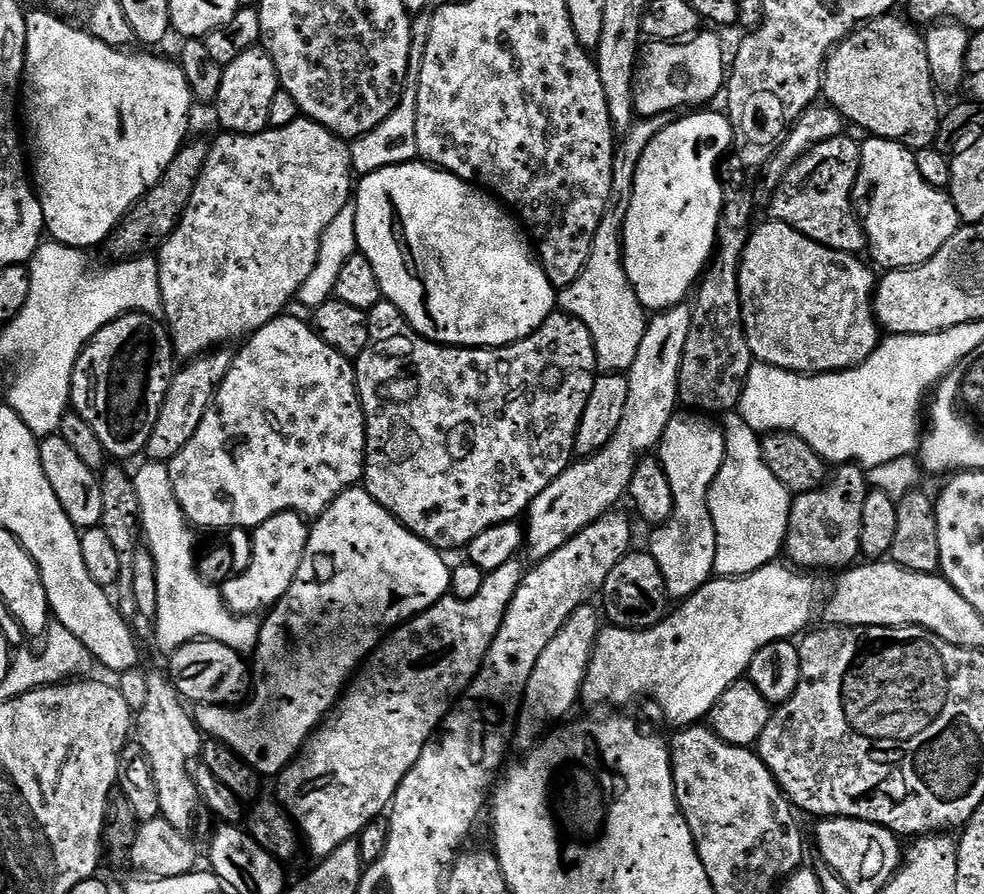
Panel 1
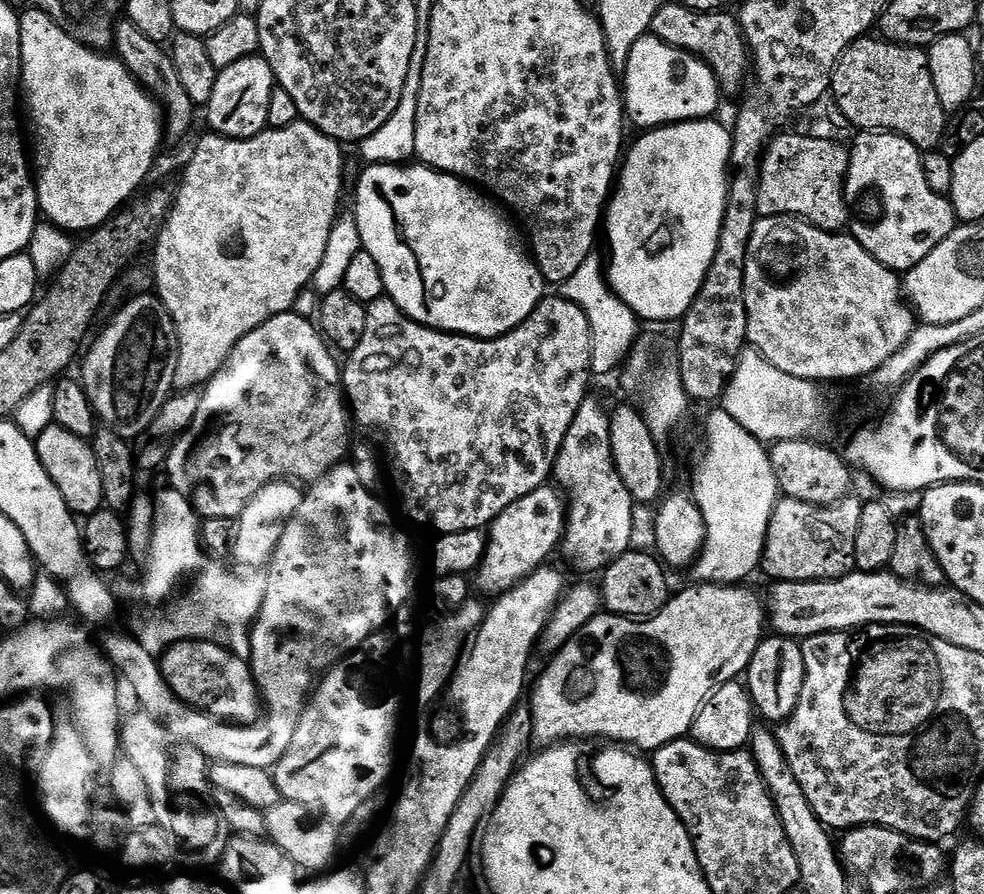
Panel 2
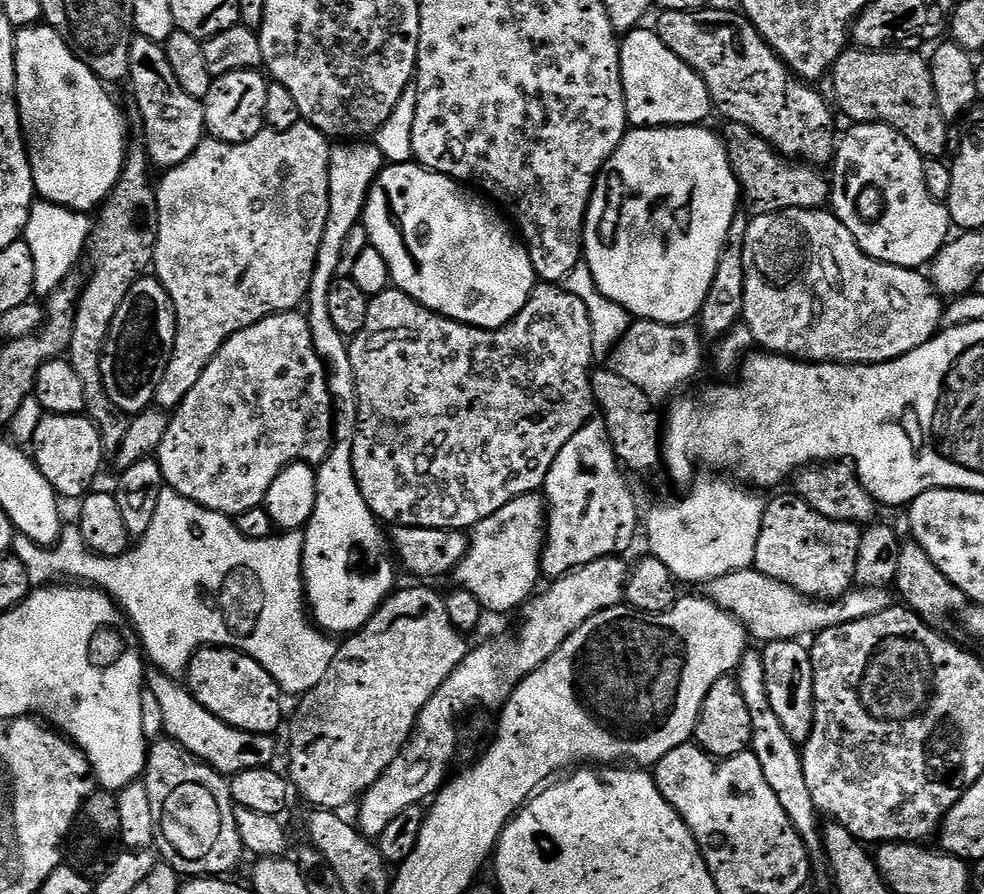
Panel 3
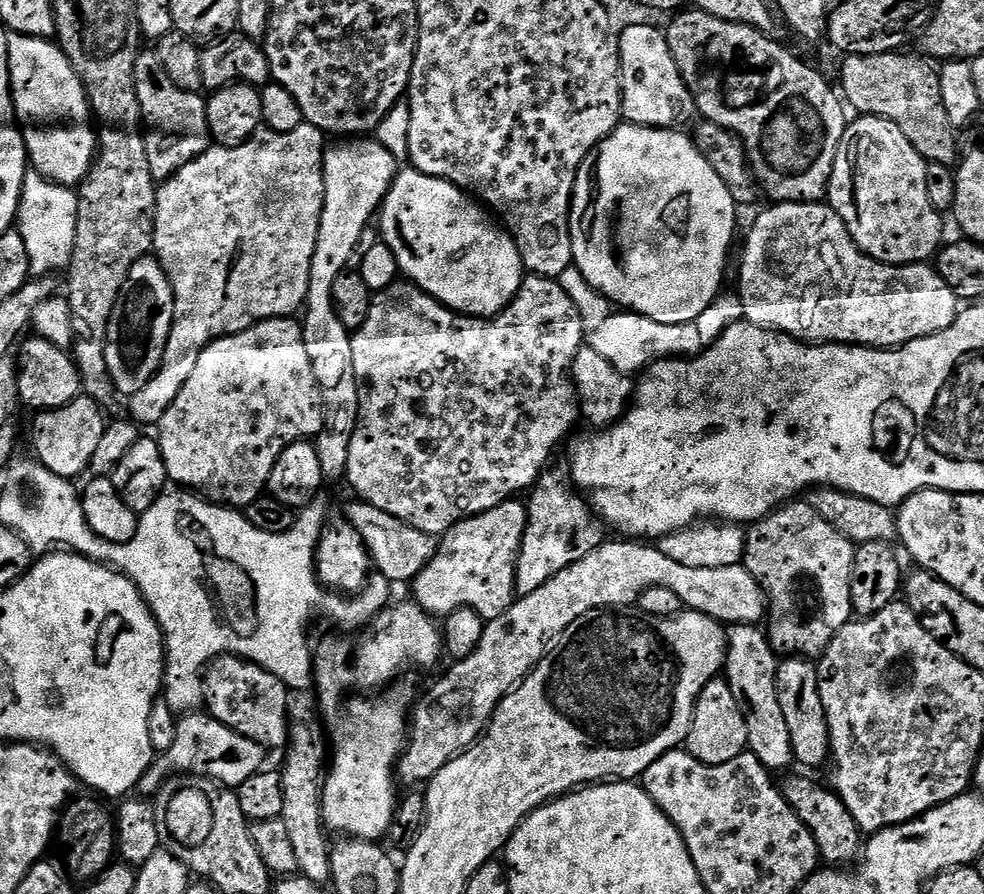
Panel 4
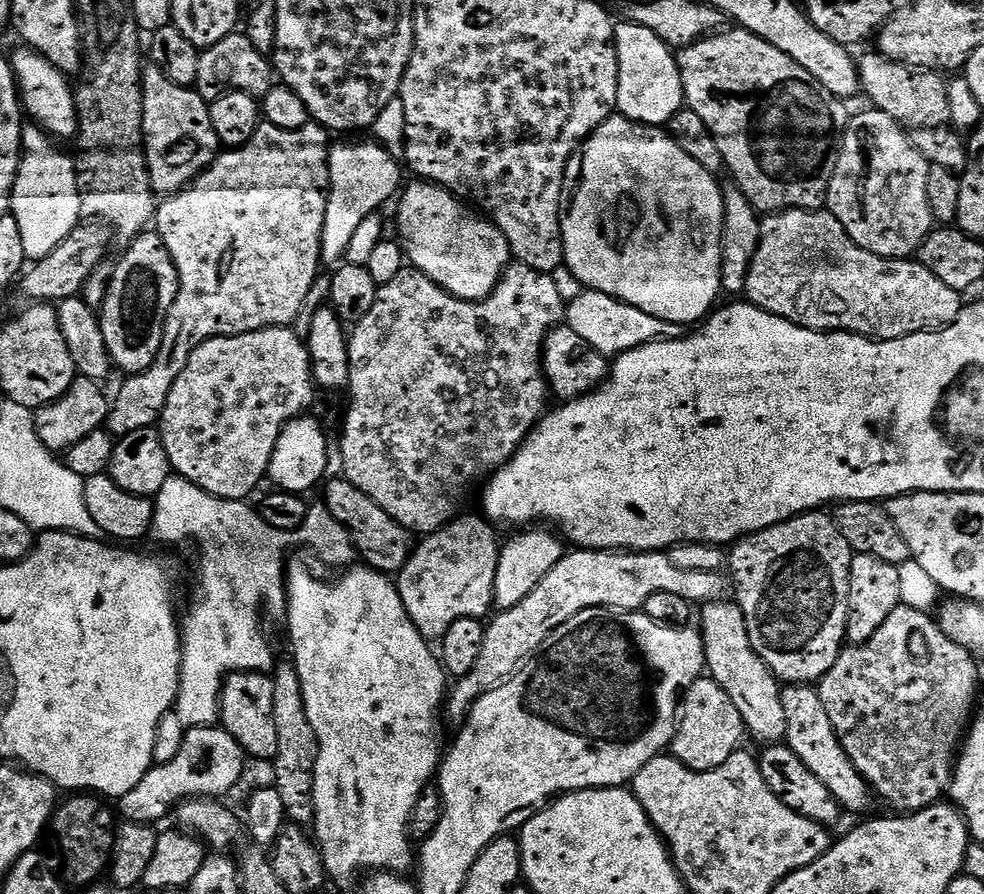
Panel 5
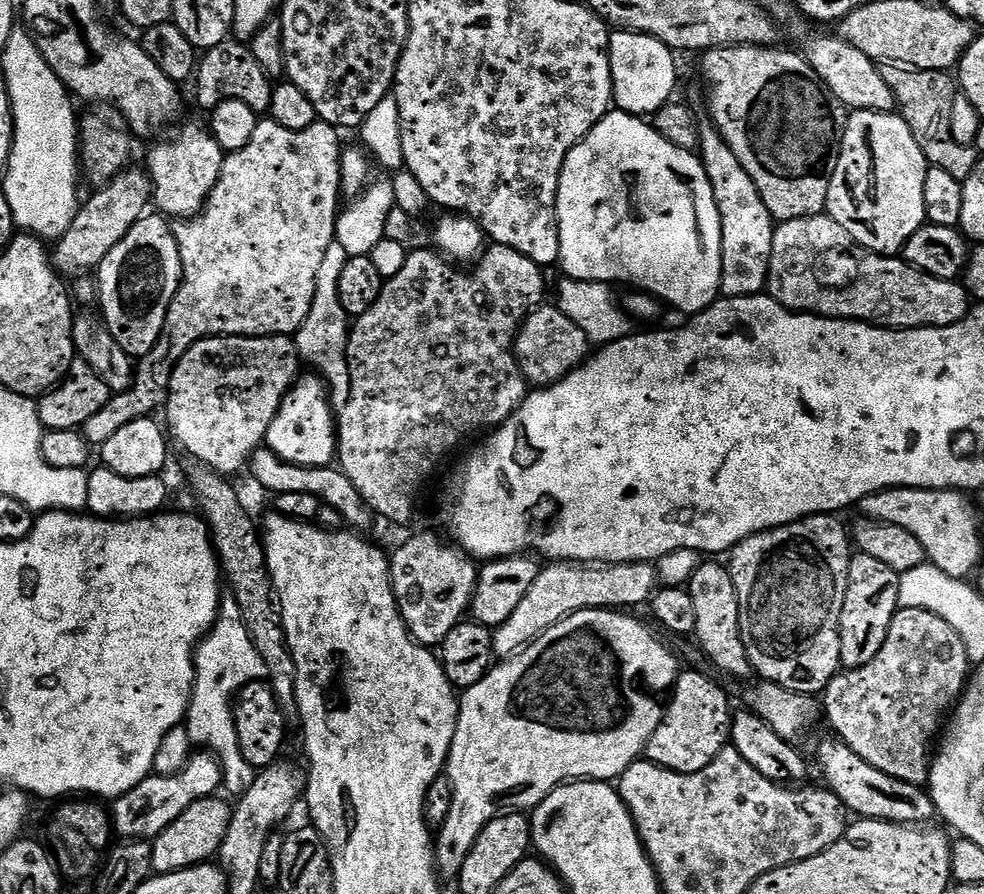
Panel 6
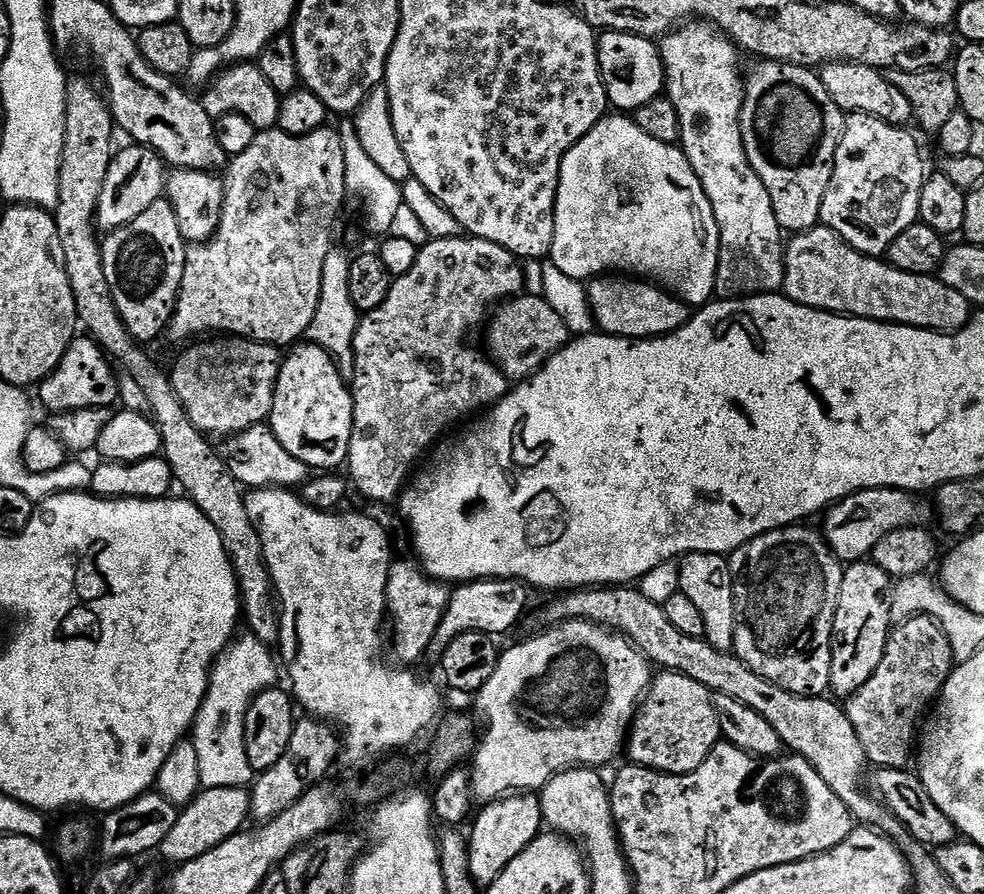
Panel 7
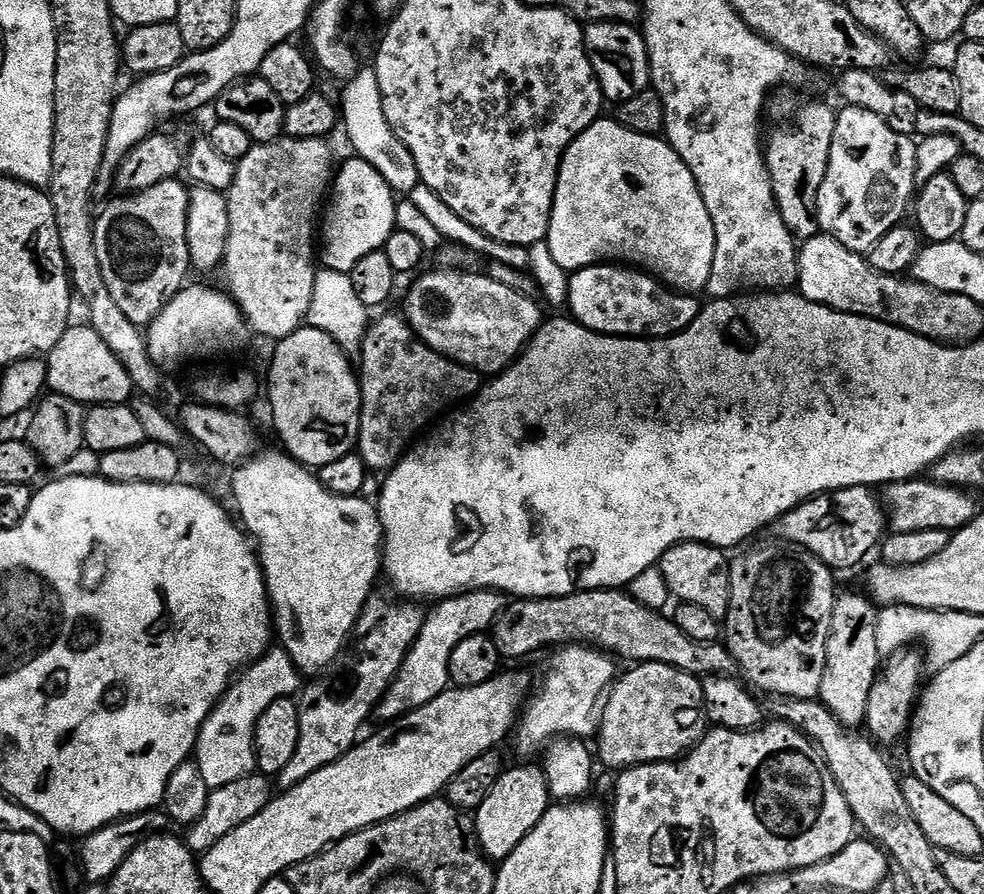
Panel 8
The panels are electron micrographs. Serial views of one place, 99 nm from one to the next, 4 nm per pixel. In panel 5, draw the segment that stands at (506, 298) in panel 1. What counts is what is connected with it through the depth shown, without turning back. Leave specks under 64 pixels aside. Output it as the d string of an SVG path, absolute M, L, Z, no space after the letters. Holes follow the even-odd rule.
M431 182L415 183L409 188L407 185L399 193L400 209L394 217L398 240L403 247L407 263L426 274L426 278L430 278L438 286L445 288L451 296L456 296L460 300L486 299L500 285L504 269L510 263L506 238L491 220L481 218L465 201L453 196L447 188Z

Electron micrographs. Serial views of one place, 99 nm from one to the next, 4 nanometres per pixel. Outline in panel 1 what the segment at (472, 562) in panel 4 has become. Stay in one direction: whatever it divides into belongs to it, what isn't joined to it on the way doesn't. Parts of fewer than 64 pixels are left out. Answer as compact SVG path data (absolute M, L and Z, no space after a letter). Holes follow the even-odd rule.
M677 306L657 311L648 321L648 329L642 338L642 346L638 346L638 358L634 358L634 366L628 369L628 397L626 398L626 410L622 410L622 422L610 438L610 442L604 448L591 453L587 458L577 459L568 465L568 469L554 482L534 498L534 502L526 513L526 552L533 556L533 561L542 561L558 546L570 542L574 534L578 534L586 526L590 526L606 513L613 511L620 499L625 499L632 476L636 473L636 465L645 454L659 445L662 434L670 422L670 418L678 411L678 397L680 395L680 367L682 366L682 354L686 350L686 338L690 334L692 325L692 310L688 306Z

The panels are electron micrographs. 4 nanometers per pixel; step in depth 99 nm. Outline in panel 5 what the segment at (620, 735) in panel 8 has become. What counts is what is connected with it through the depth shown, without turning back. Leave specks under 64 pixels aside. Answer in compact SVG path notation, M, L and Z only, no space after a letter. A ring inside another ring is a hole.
M705 674L683 693L682 715L678 720L676 736L670 745L671 755L695 772L709 772L722 766L741 747L740 739L746 736L742 714L730 702L726 690Z

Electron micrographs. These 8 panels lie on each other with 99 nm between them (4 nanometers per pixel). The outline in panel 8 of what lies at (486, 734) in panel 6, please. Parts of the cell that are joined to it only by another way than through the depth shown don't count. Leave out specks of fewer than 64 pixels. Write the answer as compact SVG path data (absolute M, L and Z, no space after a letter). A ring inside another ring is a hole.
M564 646L553 652L556 653L544 672L544 681L537 692L535 689L531 693L514 732L524 748L543 749L553 738L595 737L602 701L618 675L618 668L612 665L613 657L595 647Z

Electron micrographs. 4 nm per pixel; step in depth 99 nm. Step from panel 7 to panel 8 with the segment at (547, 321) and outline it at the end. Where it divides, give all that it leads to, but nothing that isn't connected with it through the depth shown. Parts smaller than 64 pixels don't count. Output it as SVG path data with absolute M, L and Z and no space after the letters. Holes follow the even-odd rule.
M440 268L437 272L417 275L402 315L413 334L438 354L464 364L475 372L492 378L505 372L520 359L520 353L542 327L540 308L523 291L499 278L491 280L476 272Z

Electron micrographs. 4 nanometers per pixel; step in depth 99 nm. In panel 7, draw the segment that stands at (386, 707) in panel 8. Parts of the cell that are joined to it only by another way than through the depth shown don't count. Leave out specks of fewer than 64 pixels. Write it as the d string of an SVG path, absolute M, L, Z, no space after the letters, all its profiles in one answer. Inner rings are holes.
M474 580L453 587L446 614L438 626L438 634L434 634L431 651L444 653L459 635L470 631L485 632L486 635L500 638L503 632L510 631L523 618L528 608L528 595L529 589L518 580Z

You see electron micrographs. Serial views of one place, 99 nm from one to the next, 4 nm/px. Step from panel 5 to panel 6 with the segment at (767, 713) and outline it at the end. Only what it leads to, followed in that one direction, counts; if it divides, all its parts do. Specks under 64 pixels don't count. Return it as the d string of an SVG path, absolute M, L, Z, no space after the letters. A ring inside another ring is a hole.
M701 562L698 570L687 582L690 598L694 598L694 611L698 622L694 640L700 643L704 656L720 672L728 676L753 675L752 663L748 661L746 646L742 646L740 633L740 611L738 610L738 590L734 590L731 571L720 564Z

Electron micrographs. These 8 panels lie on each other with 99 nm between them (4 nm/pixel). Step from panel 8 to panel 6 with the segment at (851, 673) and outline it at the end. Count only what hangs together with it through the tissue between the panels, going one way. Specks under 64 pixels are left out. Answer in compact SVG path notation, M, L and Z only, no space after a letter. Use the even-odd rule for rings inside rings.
M870 554L853 555L840 615L841 669L855 670L866 666L866 662L870 662L870 658L882 650L882 642L886 642L886 634L890 634L892 617L902 604L900 588L901 573L890 570L890 566L878 562L878 558L870 558Z

